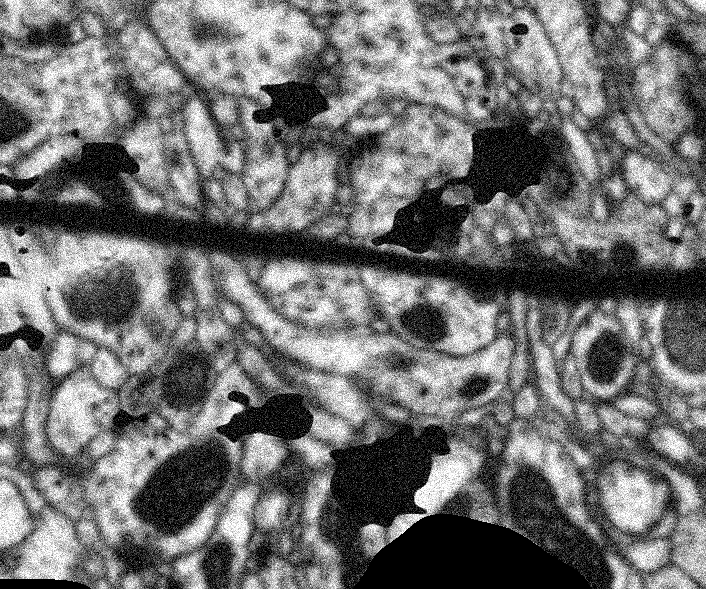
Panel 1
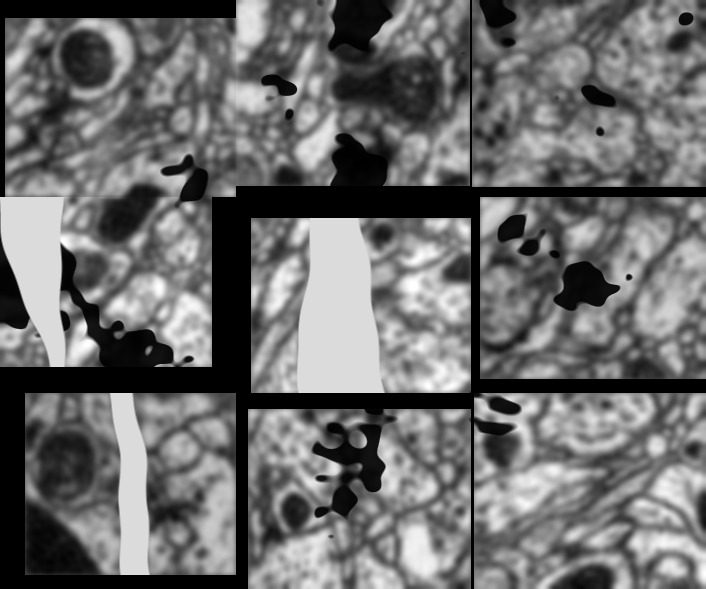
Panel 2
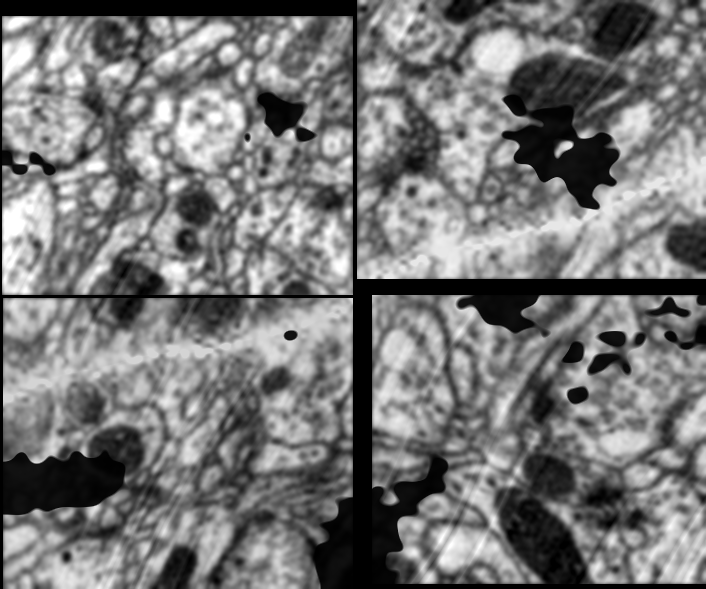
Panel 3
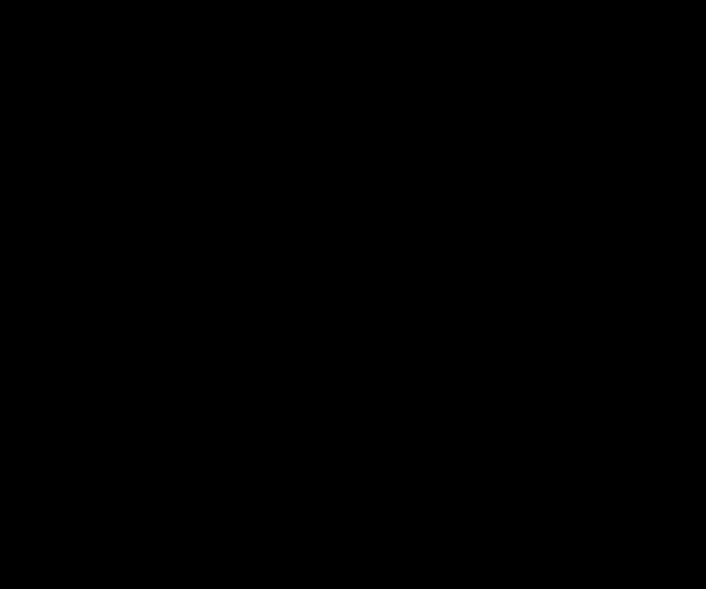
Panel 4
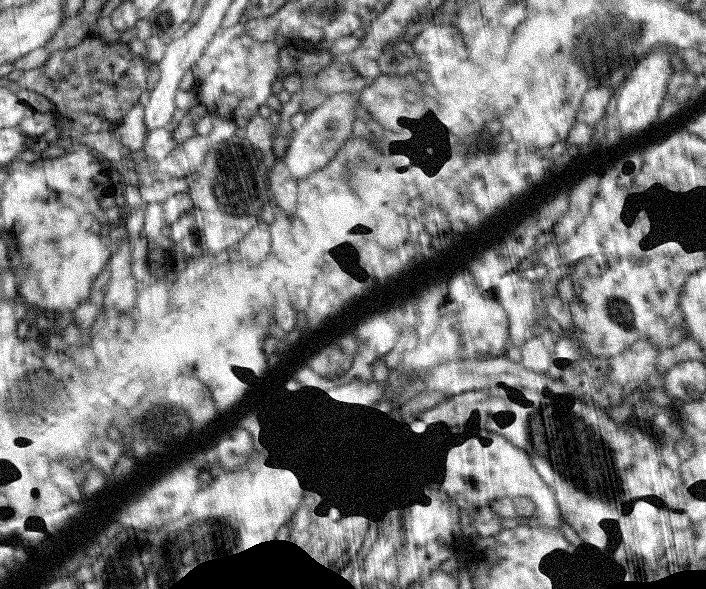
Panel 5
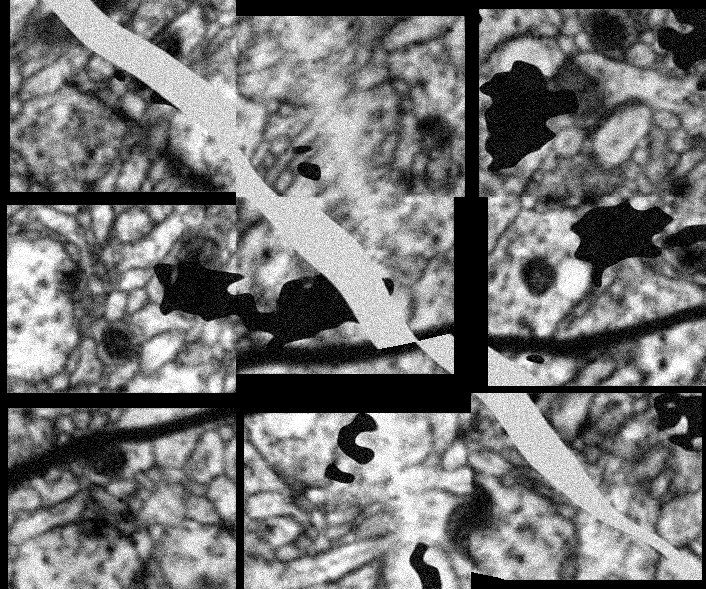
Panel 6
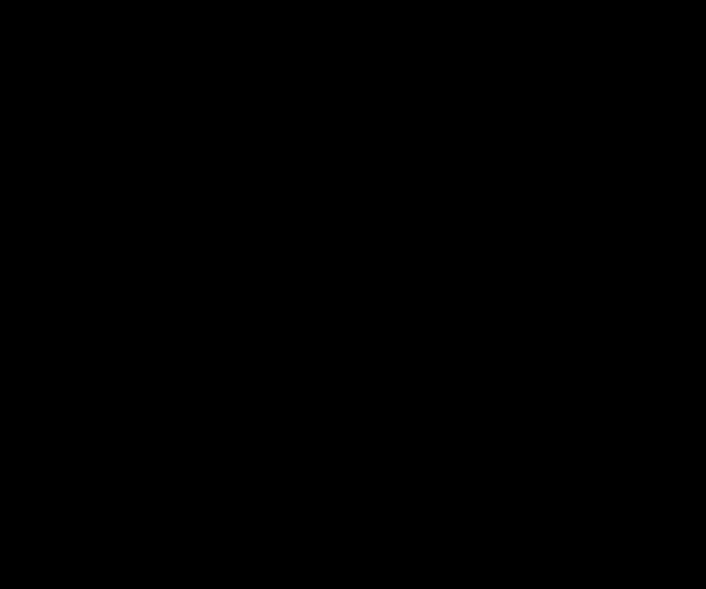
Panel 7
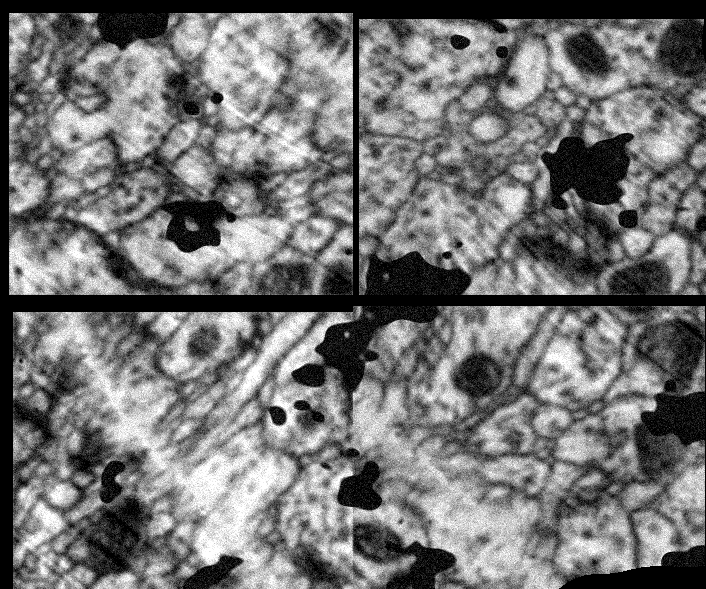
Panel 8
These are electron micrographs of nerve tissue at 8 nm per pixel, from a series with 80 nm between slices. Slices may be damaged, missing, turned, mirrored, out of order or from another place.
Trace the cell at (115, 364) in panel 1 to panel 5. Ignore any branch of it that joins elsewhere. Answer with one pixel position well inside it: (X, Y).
(689, 383)

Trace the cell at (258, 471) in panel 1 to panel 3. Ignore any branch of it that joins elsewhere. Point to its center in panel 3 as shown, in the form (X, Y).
(438, 506)

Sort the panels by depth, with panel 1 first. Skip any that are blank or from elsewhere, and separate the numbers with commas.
1, 2, 3, 5, 6, 8

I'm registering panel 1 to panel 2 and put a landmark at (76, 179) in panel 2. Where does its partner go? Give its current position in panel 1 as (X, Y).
(590, 463)

